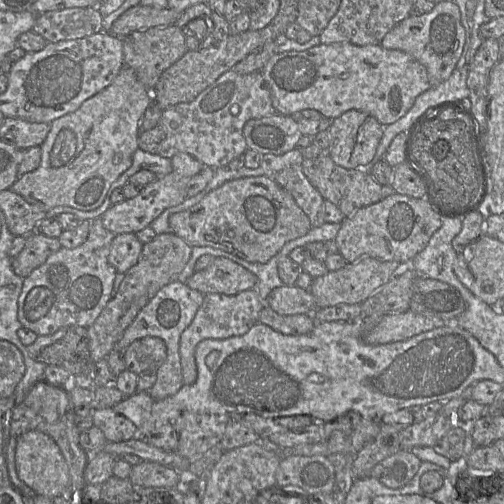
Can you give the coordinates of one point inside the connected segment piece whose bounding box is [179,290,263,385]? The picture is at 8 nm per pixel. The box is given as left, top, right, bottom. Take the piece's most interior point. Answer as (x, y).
(220, 316)

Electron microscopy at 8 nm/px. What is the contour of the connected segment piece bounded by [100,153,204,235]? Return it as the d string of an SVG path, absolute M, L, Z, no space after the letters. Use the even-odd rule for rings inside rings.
M178 153L171 159L172 171L164 176L143 186L139 194L123 202L113 204L100 217L103 227L117 234L133 233L150 226L163 211L182 203L186 198L186 185L188 180L198 174L204 167L193 156L186 153Z

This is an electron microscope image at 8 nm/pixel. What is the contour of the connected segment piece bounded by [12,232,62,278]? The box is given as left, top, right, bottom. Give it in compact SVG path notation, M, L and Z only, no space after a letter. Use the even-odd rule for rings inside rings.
M35 232L27 235L24 247L12 258L13 271L25 278L60 248L62 245L57 238L49 238Z

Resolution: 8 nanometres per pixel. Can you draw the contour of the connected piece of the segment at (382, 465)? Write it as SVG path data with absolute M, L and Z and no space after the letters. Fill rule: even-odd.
M400 449L376 464L368 476L379 479L390 488L401 488L414 478L421 463L411 450Z

